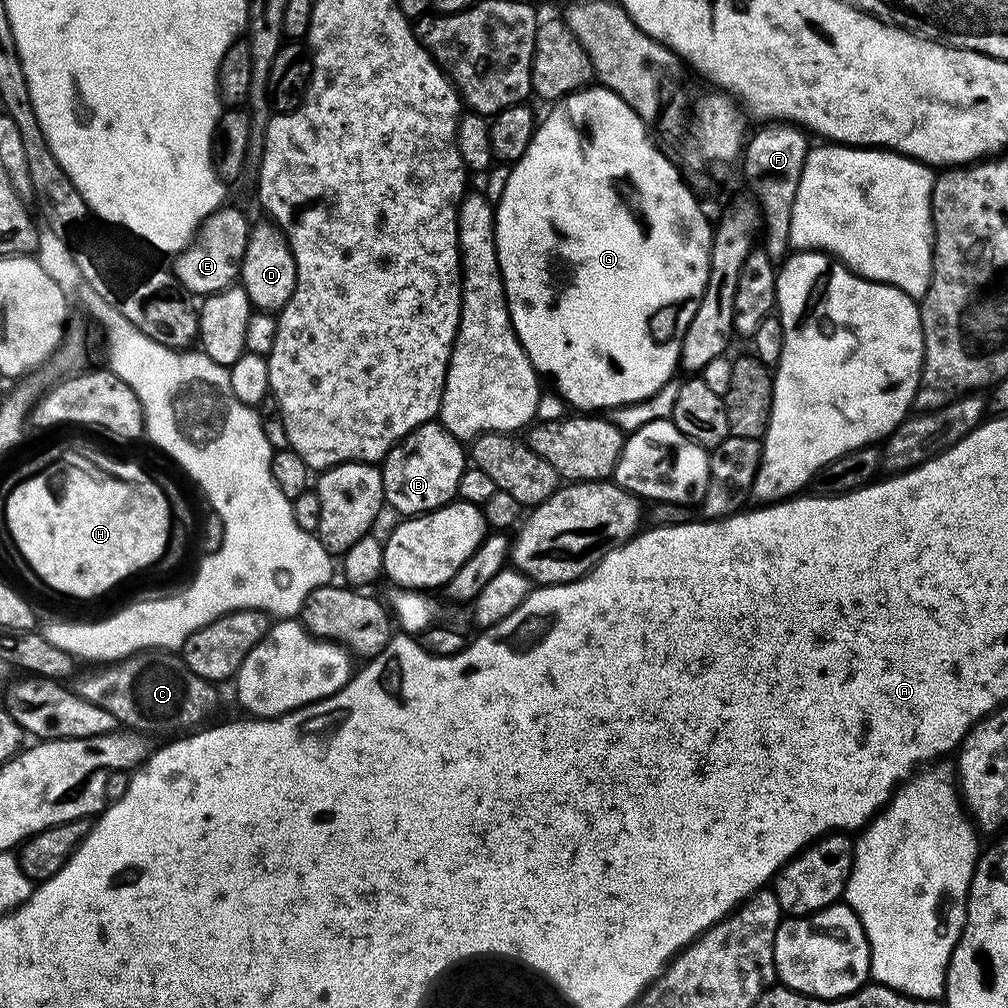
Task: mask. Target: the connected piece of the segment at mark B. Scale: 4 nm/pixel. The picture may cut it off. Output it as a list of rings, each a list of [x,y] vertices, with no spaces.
[[[429,422],[415,428],[409,436],[403,436],[382,461],[380,473],[384,487],[384,499],[400,512],[401,517],[423,516],[453,503],[458,496],[458,482],[466,467],[466,448],[455,436],[451,436],[439,422]]]

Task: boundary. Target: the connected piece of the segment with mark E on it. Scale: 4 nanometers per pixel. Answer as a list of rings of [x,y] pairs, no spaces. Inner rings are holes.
[[[220,208],[204,221],[196,239],[175,257],[174,271],[178,282],[196,298],[212,296],[233,287],[240,275],[240,263],[246,254],[249,231],[250,220],[240,208]]]

